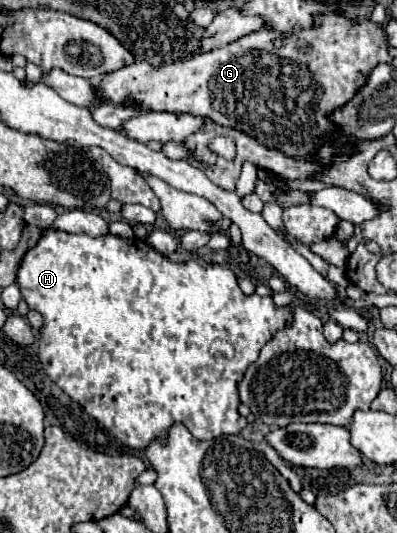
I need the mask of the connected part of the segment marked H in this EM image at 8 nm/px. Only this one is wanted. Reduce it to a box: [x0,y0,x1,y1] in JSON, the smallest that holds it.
[16,229,294,449]

